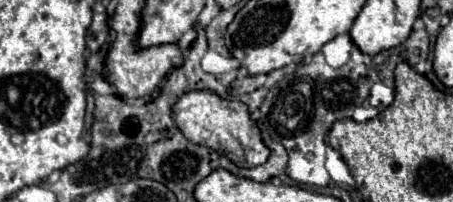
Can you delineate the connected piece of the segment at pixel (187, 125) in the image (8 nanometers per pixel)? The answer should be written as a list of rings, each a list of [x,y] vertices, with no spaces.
[[[190,91],[174,103],[172,117],[190,143],[210,147],[216,153],[222,153],[224,157],[234,161],[238,167],[258,167],[266,163],[270,155],[270,149],[262,143],[260,131],[250,119],[246,105],[240,101],[220,99],[212,91]]]

